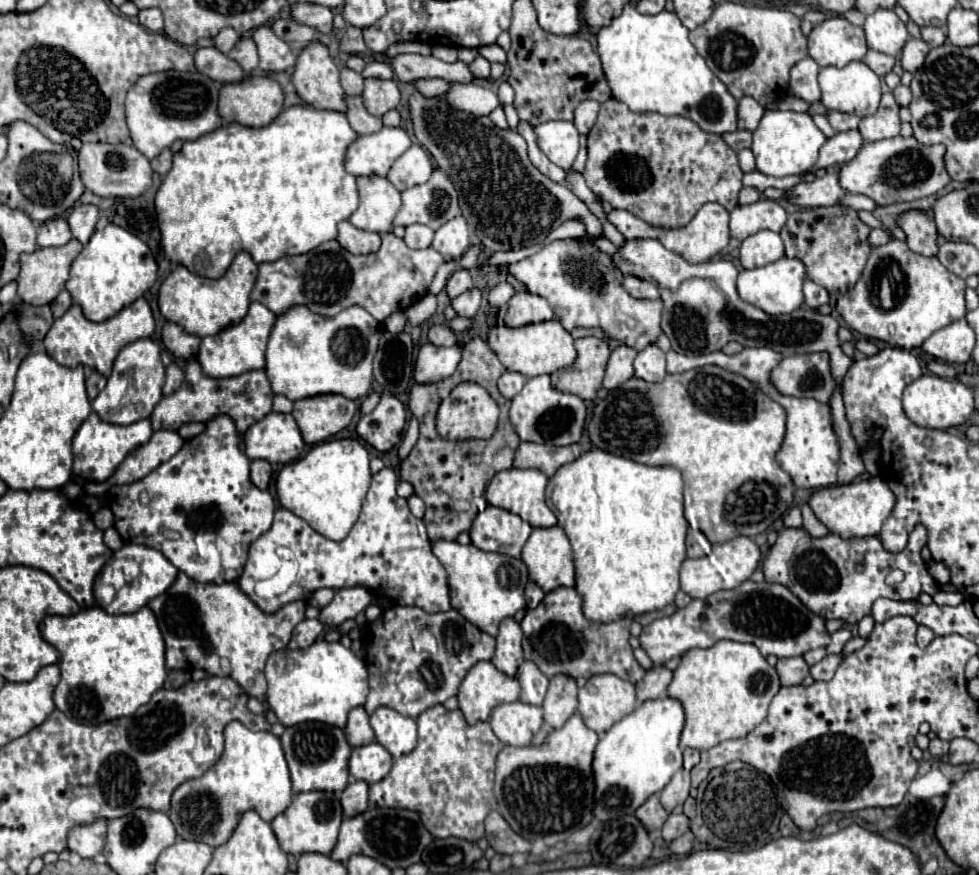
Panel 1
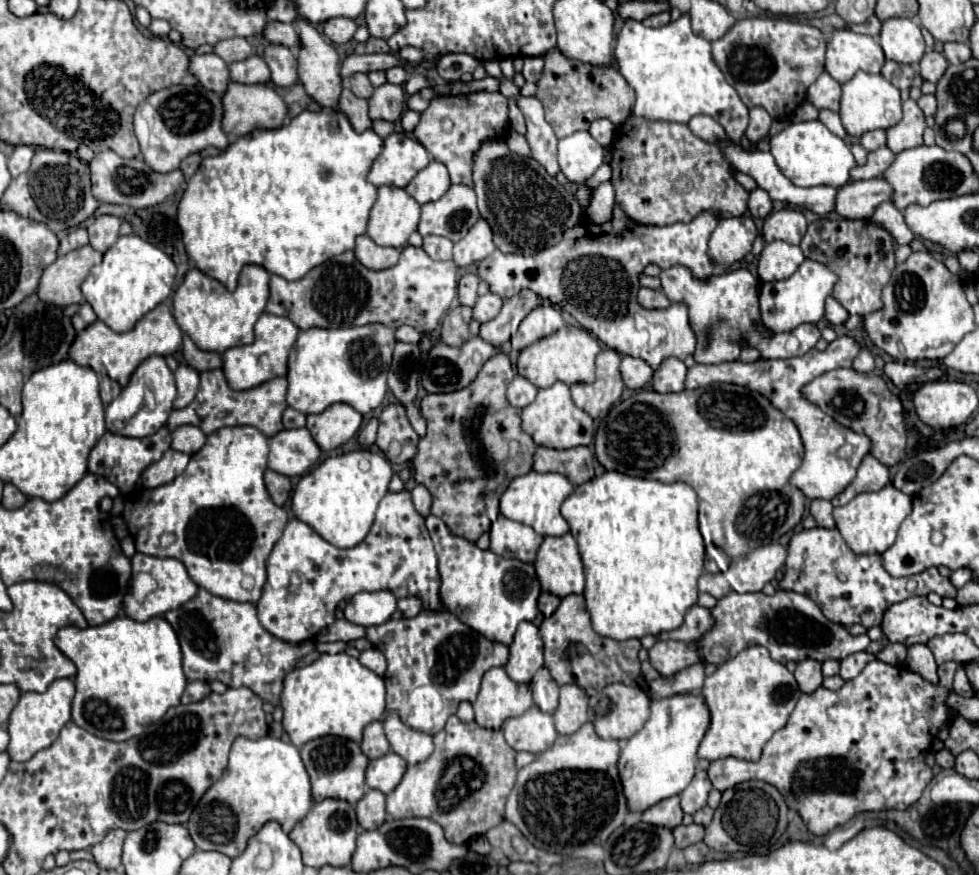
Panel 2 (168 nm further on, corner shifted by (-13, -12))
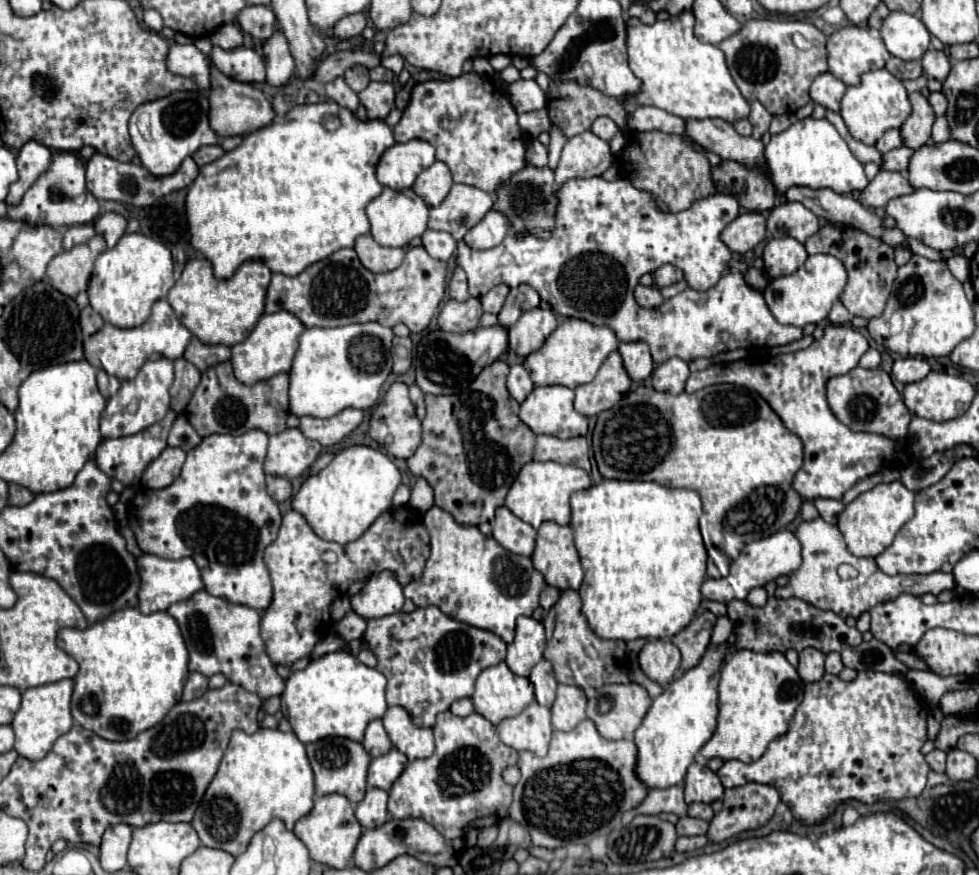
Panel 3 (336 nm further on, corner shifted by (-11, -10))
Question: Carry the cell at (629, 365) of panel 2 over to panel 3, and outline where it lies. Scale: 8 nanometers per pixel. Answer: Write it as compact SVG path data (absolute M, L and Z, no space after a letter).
M620 342L618 352L622 356L622 362L624 362L624 368L626 368L628 376L634 382L640 382L640 380L644 380L652 374L654 362L652 362L650 350L644 342L628 342L628 344Z

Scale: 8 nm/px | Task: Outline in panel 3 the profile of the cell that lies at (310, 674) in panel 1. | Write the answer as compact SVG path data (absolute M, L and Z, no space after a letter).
M330 652L312 660L304 670L294 672L286 680L282 692L282 714L290 722L300 742L310 744L326 736L342 736L362 742L370 720L382 718L386 712L386 678L376 668L364 666L348 652Z

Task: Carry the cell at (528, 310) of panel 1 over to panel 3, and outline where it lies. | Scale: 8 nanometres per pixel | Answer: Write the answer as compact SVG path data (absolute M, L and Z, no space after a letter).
M532 308L520 316L520 320L508 330L510 334L510 348L518 356L528 356L530 352L538 350L542 346L542 340L550 336L550 332L556 328L556 316L552 310L544 308Z

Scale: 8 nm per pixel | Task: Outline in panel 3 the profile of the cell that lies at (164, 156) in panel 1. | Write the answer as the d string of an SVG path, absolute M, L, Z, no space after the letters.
M214 144L214 146L202 146L198 152L194 152L194 154L192 154L192 158L194 158L194 162L202 168L202 166L210 164L212 160L220 158L222 154L224 154L224 150L222 150L218 144Z

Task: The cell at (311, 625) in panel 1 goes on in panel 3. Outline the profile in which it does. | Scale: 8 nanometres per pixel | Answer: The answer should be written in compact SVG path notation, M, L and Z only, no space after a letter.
M348 612L344 618L340 618L338 622L332 624L334 634L342 636L346 642L362 638L364 630L366 630L366 620L362 616L358 616L356 612Z

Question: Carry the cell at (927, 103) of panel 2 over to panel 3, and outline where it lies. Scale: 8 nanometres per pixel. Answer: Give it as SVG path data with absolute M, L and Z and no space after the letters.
M930 92L928 102L934 108L936 116L944 116L944 112L946 112L946 96L942 96L942 92Z

